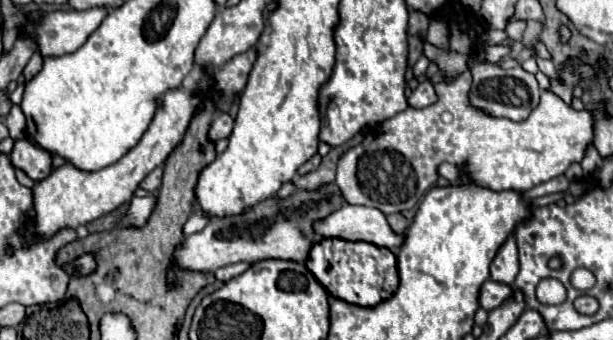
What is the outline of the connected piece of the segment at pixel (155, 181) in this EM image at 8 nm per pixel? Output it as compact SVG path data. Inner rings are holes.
M159 166L159 168L155 168L151 174L147 174L145 176L145 180L139 184L143 190L147 190L147 192L155 192L159 186L161 186L161 178L163 178L163 168Z

